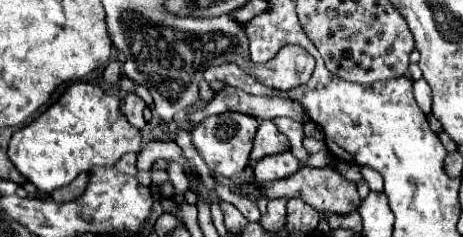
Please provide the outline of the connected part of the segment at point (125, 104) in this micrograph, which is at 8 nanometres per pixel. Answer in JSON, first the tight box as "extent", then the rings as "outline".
{"extent":[120,94,146,128],"outline":[[[126,94],[126,96],[120,98],[120,112],[136,128],[144,128],[146,126],[146,120],[144,120],[144,114],[142,114],[144,108],[146,108],[146,102],[136,94]]]}

